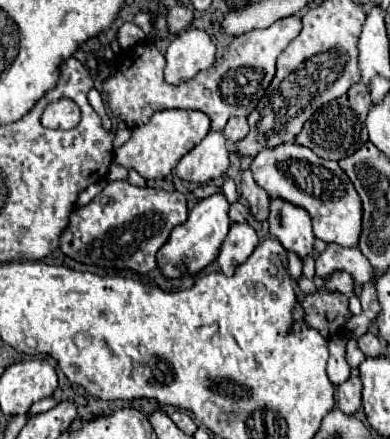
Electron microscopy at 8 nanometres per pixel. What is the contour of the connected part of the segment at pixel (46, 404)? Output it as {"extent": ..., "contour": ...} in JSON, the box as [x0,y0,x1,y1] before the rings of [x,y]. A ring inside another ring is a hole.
{"extent":[27,396,58,417],"contour":[[[51,396],[42,399],[41,401],[37,402],[36,404],[33,404],[30,410],[27,413],[27,417],[38,413],[45,412],[46,410],[49,410],[53,407],[55,407],[58,404],[57,401],[55,401]]]}

